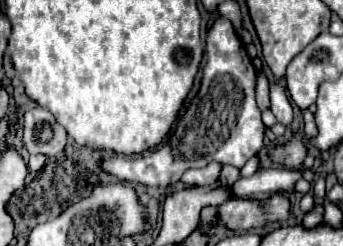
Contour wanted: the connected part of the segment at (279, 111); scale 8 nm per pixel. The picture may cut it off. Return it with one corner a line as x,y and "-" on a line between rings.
269,83
269,99
271,99
271,111
277,117
277,121
283,125
289,125
291,123
291,103
287,99
285,89
279,83

